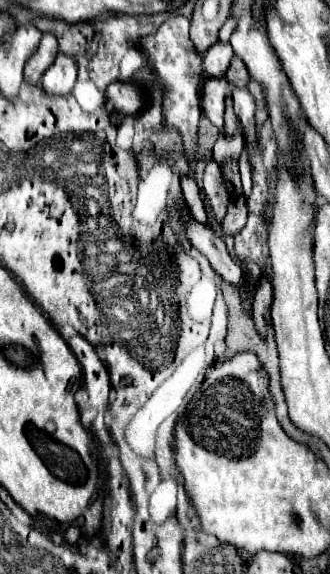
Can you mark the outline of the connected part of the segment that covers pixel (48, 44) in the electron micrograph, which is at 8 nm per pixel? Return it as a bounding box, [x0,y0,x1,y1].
[24,33,58,83]

